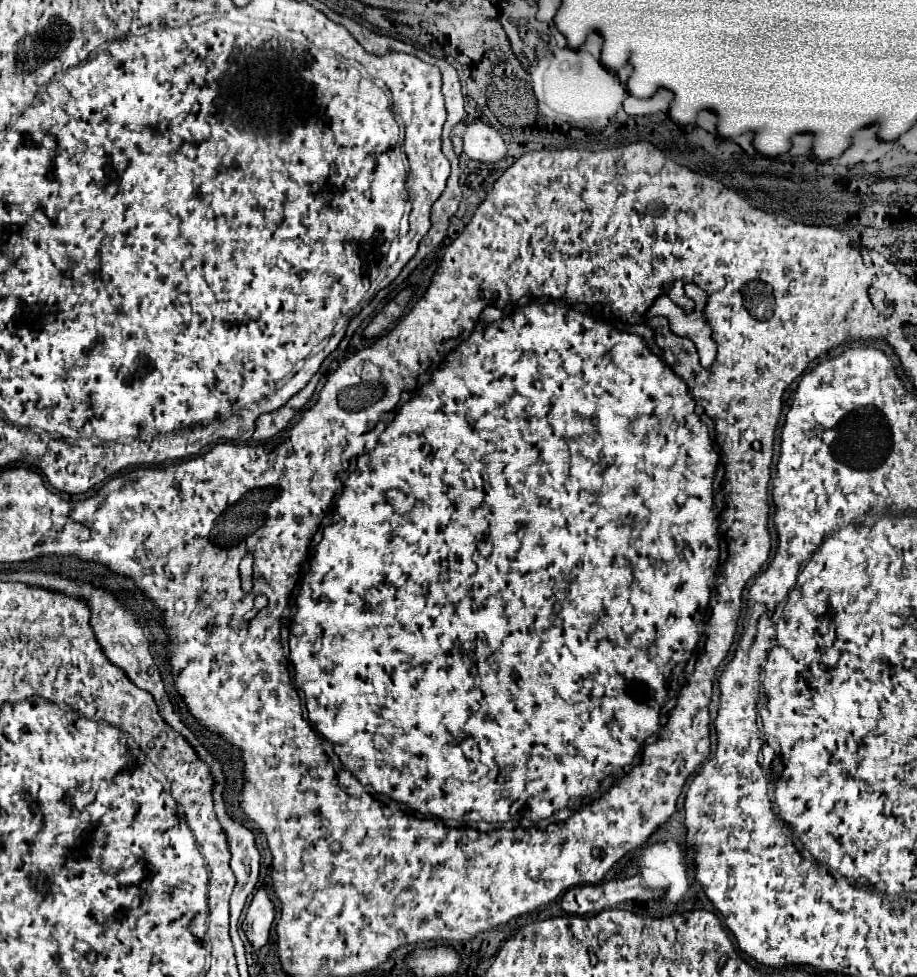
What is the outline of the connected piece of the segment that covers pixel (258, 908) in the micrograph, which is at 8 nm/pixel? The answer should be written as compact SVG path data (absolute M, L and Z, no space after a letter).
M264 887L258 889L258 893L252 899L252 905L246 911L242 929L246 933L246 939L252 943L254 951L260 951L270 937L270 927L274 921L274 905L268 899Z

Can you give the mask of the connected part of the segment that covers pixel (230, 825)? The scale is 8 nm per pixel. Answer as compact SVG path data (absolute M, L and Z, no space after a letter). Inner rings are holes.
M216 791L214 797L214 809L216 809L216 817L226 833L228 839L228 849L230 849L230 867L234 871L234 875L258 875L258 865L260 865L260 853L256 849L256 841L254 841L254 833L248 831L244 825L234 823L224 807L222 807L222 799L218 799L218 795L222 795L222 791Z

